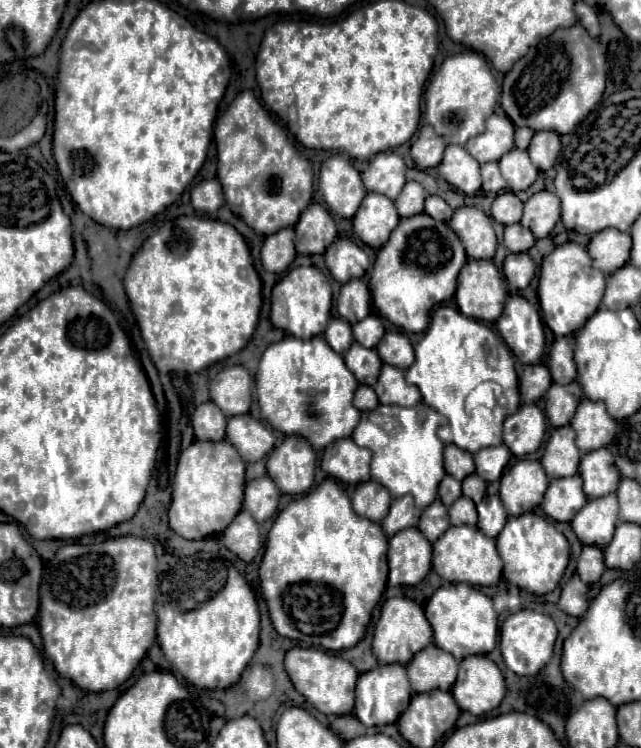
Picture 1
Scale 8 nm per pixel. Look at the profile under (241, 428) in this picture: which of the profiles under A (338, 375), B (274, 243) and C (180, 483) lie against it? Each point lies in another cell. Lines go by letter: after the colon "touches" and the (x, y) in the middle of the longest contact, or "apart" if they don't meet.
A: touches (266, 424)
B: apart
C: touches (235, 450)

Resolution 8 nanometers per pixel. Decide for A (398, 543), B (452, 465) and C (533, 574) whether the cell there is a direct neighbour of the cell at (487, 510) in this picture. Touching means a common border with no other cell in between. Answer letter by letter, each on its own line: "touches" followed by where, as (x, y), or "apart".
A: apart
B: apart
C: touches (503, 527)

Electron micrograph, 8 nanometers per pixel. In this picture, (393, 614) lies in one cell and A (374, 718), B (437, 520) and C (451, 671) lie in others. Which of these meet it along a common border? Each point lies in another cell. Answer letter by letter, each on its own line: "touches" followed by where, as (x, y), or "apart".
A: touches (393, 662)
B: apart
C: touches (418, 652)

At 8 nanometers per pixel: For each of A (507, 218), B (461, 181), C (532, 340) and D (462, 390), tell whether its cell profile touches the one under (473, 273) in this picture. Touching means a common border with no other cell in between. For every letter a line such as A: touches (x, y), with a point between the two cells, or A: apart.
A: apart
B: apart
C: touches (502, 309)
D: touches (471, 316)

